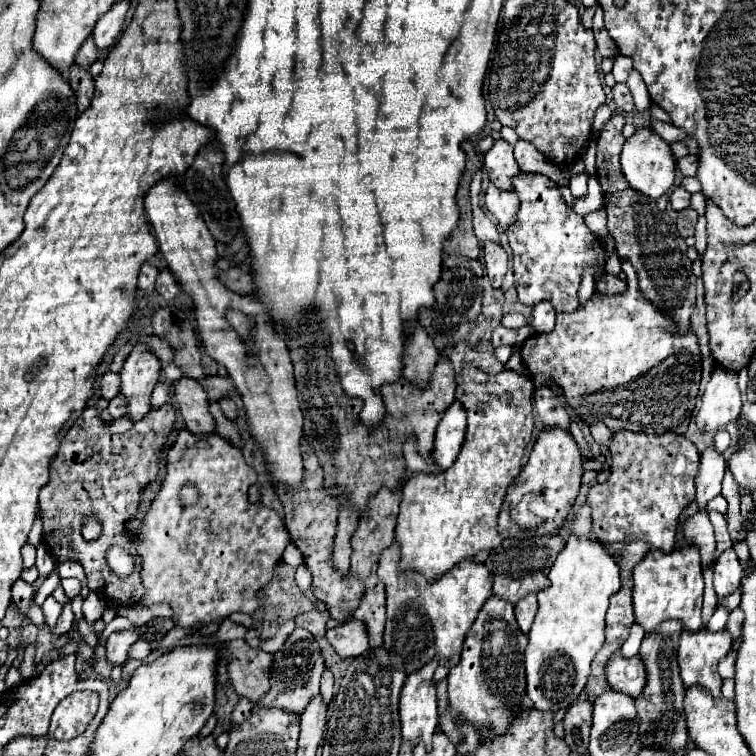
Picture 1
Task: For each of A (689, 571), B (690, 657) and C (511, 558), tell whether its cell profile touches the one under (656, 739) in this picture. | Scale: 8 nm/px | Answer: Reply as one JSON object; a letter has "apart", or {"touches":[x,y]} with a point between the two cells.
{"A":{"touches":[667,621]},"B":{"touches":[677,661]},"C":"apart"}

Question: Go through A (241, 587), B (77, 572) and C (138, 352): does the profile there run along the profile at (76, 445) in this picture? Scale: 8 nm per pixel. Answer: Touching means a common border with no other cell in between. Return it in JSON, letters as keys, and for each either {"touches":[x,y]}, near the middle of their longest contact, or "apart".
{"A":{"touches":[142,587]},"B":{"touches":[80,565]},"C":{"touches":[144,415]}}

